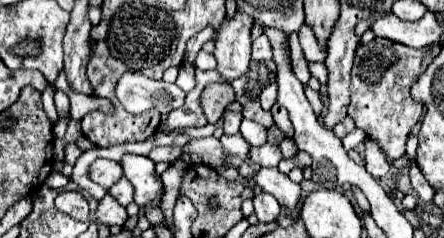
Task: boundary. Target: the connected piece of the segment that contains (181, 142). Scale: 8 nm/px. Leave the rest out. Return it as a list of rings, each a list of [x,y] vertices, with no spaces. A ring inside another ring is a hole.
[[[180,135],[171,146],[159,146],[150,151],[149,157],[154,162],[168,162],[173,163],[182,156],[182,148],[190,142],[191,138]]]

